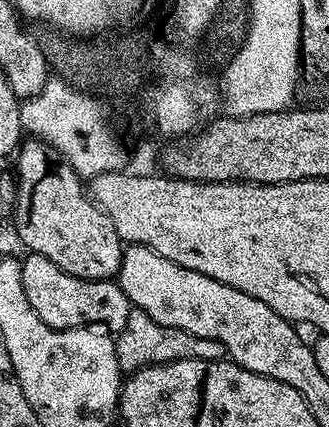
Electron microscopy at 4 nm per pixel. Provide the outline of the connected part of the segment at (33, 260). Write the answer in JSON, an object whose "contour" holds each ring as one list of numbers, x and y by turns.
{"contour":[[32,253,26,256,21,259,23,289,27,289,31,309,35,309,35,313,39,313,47,325,60,331,72,331,86,327,88,323,102,323,114,333,122,331,127,325,131,304,118,283,108,279,71,277,71,273,63,273,59,265,47,261,47,257]]}

